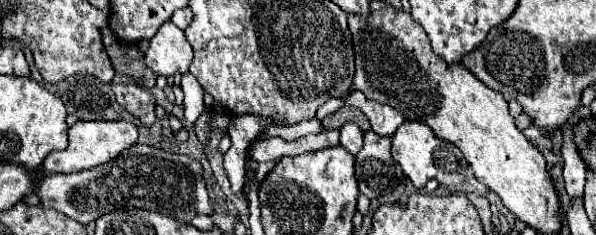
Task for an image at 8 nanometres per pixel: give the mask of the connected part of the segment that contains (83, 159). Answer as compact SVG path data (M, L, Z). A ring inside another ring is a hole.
M125 120L119 122L77 122L69 128L69 148L61 152L51 152L43 160L45 172L61 172L61 174L73 174L81 170L89 170L101 164L107 164L109 160L117 158L123 150L131 148L137 142L137 126L129 124Z

